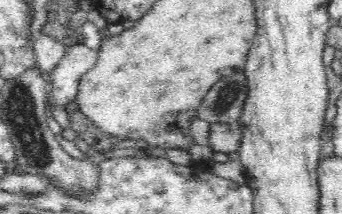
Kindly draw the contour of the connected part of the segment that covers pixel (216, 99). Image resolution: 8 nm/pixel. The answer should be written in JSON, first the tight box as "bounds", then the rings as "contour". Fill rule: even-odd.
{"bounds":[195,72,247,124],"contour":[[[244,72],[223,77],[207,91],[195,116],[211,124],[238,121],[247,93],[247,77]]]}

